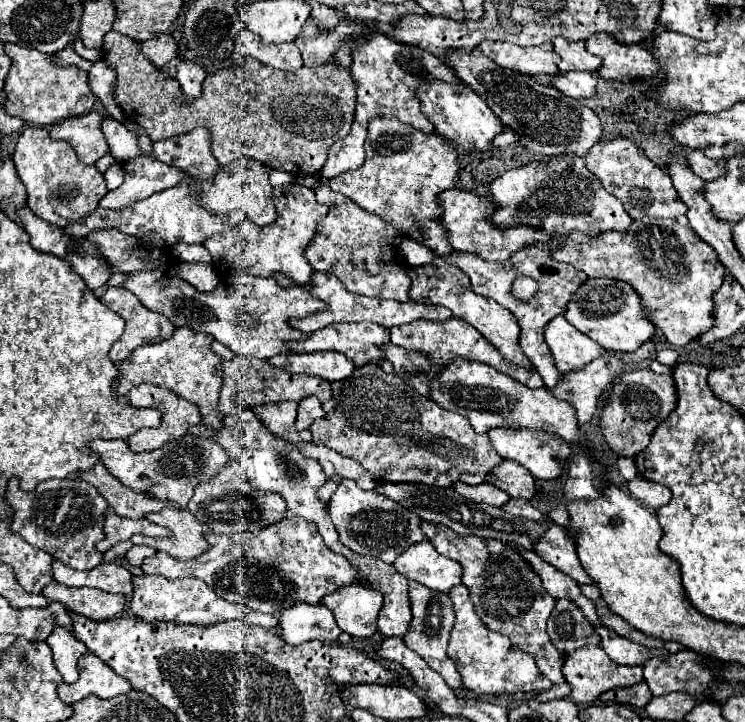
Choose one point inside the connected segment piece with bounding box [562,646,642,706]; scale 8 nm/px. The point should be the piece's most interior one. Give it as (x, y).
(589, 671)

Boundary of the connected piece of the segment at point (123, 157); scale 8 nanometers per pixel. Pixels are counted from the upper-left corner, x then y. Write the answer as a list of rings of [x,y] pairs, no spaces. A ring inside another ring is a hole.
[[[104,118],[102,120],[102,132],[106,136],[106,142],[110,146],[110,152],[120,160],[126,162],[128,158],[134,158],[136,154],[140,154],[138,150],[138,142],[136,136],[130,134],[122,122],[114,120],[114,118]]]

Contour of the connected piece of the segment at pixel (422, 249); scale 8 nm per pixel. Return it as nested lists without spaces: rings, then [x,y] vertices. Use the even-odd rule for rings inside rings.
[[[404,238],[402,244],[400,244],[400,250],[402,250],[402,256],[404,260],[410,264],[410,266],[422,266],[422,264],[430,264],[436,254],[432,254],[430,248],[418,244],[416,240],[412,238]]]

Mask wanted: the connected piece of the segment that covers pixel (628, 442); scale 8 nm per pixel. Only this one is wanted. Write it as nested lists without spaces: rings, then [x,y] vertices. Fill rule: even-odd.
[[[648,368],[624,372],[622,382],[612,388],[610,398],[602,408],[600,426],[610,448],[618,456],[636,456],[638,452],[642,452],[648,446],[654,430],[676,408],[676,398],[678,396],[676,396],[676,386],[672,376],[662,376]]]

